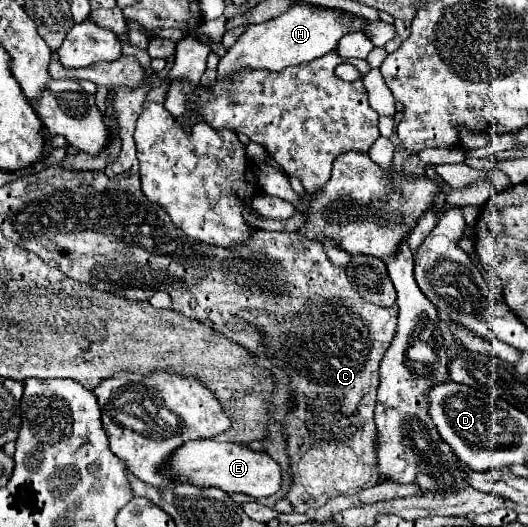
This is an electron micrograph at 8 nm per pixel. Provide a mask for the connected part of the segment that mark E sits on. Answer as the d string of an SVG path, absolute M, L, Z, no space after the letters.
M213 439L185 443L173 453L167 469L171 475L177 475L181 481L189 481L191 485L219 487L227 493L247 493L255 499L271 497L283 485L281 465L265 451L253 451L241 443L219 443Z

